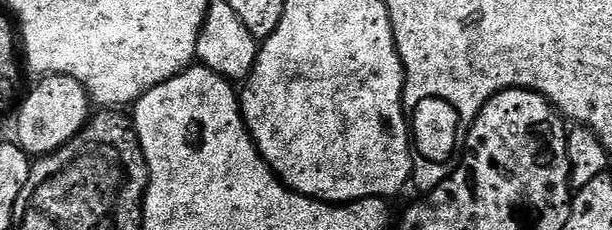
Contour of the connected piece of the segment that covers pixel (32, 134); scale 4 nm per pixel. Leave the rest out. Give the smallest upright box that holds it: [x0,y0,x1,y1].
[16,74,92,156]

